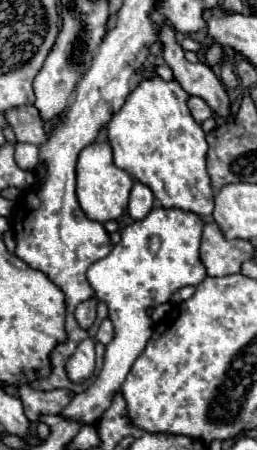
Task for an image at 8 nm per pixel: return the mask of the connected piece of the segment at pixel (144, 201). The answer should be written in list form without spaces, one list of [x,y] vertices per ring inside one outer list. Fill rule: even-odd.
[[[134,182],[132,190],[130,190],[130,202],[128,202],[128,212],[134,220],[144,218],[154,206],[154,194],[148,186],[144,186],[142,182]]]

